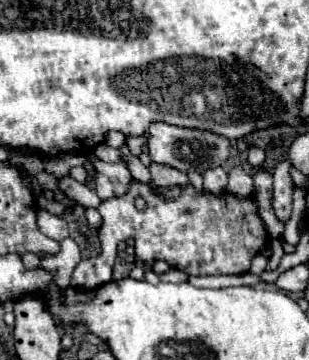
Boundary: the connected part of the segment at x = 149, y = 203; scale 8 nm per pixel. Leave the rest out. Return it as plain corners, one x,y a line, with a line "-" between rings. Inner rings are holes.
193,186
179,190
167,190
161,188
163,198
161,196
149,196
149,200
145,200
145,196
133,196
133,192
127,192
121,198
111,198
101,202
99,212
103,216
103,226
99,230
99,238
101,238
101,248
103,252
97,258
89,258
89,260
81,260
77,264
77,268
73,270
73,278
71,278
71,288
83,290
83,292
91,292
97,290
103,284
109,284
111,280
111,272
113,272
113,264
115,264
115,250
117,244
121,240
127,238
137,238
137,256
141,260
167,260
169,264
173,264
175,268
191,274
191,276
207,276
207,274
245,274
249,270
251,258
265,246
267,242
267,232
261,224
261,220
257,220
257,204
253,204
253,198
237,198
231,194
221,194
221,196
213,196
213,194
197,194
-
135,198
143,198
145,200
145,208
137,210
135,208

